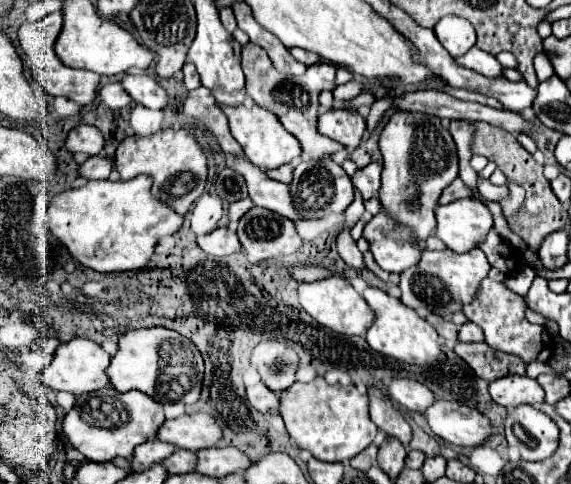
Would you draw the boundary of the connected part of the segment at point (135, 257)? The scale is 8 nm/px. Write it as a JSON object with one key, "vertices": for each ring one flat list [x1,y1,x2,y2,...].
{"vertices":[[139,175,129,181,89,181,85,187,63,191,51,197,49,229,85,267,101,273,143,269,159,239,177,233,183,225,183,215,153,197,151,185,149,175]]}

